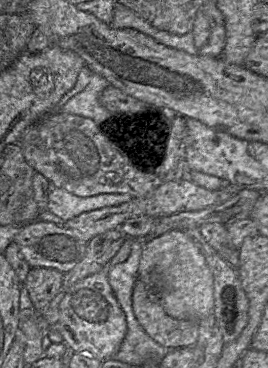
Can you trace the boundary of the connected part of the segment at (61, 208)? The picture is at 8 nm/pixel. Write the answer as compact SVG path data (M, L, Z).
M53 183L48 185L48 206L41 210L37 221L64 225L76 216L105 207L117 206L132 199L128 194L103 193L94 196L76 196Z

